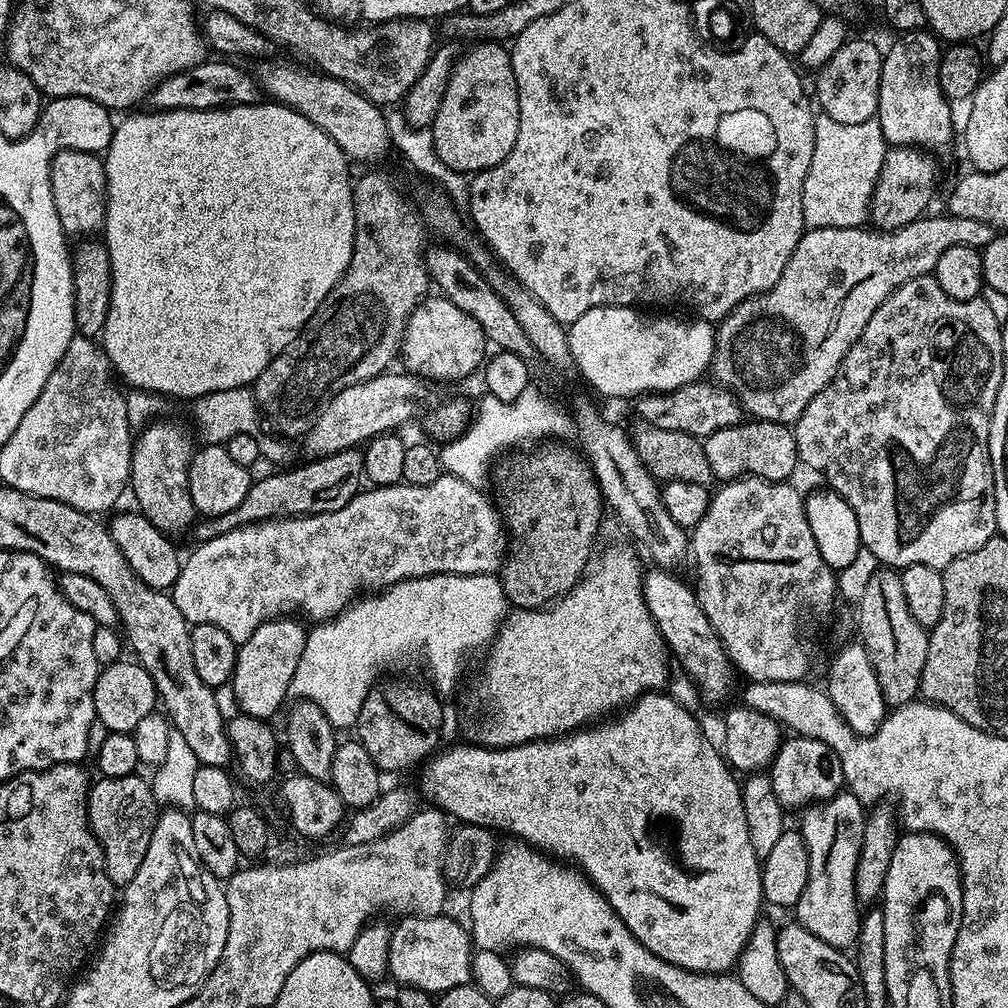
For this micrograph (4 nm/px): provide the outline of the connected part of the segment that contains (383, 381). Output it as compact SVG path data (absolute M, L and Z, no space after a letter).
M387 372L337 392L325 404L314 426L305 433L302 443L307 455L319 458L344 452L348 448L367 443L375 436L395 431L399 429L396 427L406 423L425 404L431 387L415 373L394 373Z

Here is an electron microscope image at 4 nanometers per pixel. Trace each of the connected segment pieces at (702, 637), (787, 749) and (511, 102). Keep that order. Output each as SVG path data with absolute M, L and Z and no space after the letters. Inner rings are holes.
M649 571L644 577L644 601L654 618L656 628L660 631L660 636L670 649L671 655L680 659L681 666L696 683L696 688L704 695L705 702L722 703L732 692L734 669L714 626L710 626L702 606L696 600L695 591L689 585L687 588L676 577L675 571L652 571L656 572Z
M797 735L788 739L781 743L770 765L774 794L778 794L778 802L783 804L785 809L803 810L813 804L828 800L841 791L844 784L842 762L838 762L834 750L826 746L826 742Z
M476 42L468 53L461 55L452 66L448 85L442 94L436 117L430 125L433 149L448 168L456 172L475 174L490 166L498 166L518 138L518 90L514 82L511 51L500 42Z

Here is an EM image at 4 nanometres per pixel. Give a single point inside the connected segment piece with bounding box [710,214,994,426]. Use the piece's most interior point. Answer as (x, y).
(777, 349)

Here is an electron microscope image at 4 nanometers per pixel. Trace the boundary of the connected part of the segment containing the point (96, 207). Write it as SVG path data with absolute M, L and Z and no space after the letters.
M64 148L56 153L50 166L50 186L54 194L54 210L58 210L65 233L88 238L104 226L104 207L108 201L103 159L95 152Z

